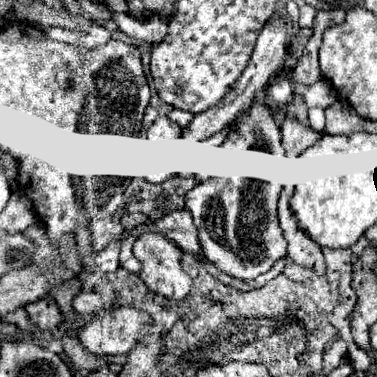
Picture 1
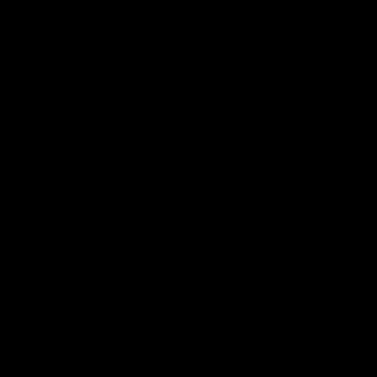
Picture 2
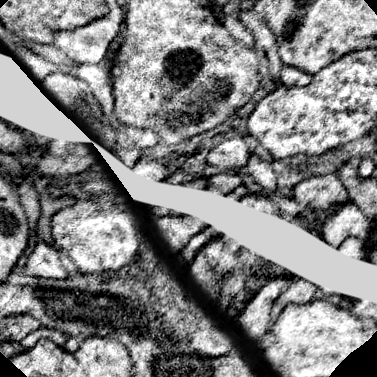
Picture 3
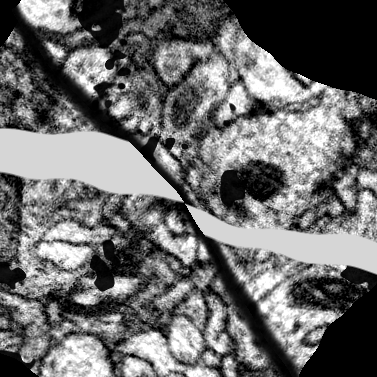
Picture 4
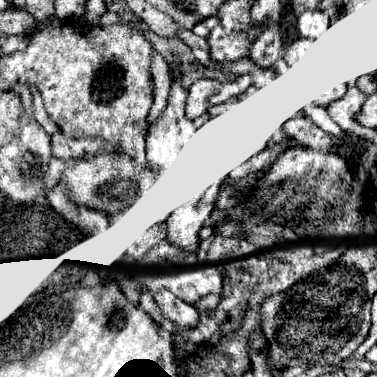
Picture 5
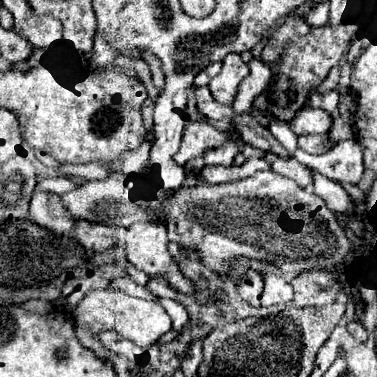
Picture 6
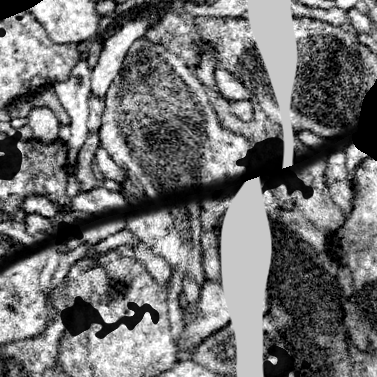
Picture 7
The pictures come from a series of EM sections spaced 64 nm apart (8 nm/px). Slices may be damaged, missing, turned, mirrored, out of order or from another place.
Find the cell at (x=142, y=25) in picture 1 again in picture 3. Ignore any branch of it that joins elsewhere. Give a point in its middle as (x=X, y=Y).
(x=297, y=77)

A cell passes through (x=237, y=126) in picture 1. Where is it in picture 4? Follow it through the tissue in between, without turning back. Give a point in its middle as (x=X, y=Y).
(x=71, y=257)

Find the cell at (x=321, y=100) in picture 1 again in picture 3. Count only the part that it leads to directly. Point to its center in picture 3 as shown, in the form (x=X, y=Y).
(x=348, y=221)

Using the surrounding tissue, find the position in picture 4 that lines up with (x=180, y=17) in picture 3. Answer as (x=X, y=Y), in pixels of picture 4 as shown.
(x=312, y=161)

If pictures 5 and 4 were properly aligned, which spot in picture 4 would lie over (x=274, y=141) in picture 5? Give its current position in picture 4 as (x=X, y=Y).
(x=181, y=277)

